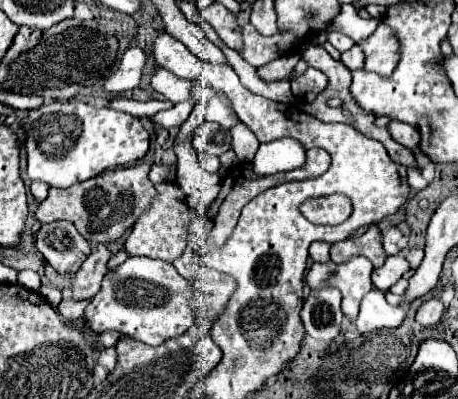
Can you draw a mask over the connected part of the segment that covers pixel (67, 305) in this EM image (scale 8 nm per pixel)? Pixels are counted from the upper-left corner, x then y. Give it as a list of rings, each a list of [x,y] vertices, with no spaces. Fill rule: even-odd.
[[[92,298],[83,301],[62,300],[57,306],[57,310],[64,317],[64,320],[73,322],[82,316],[91,301]]]

